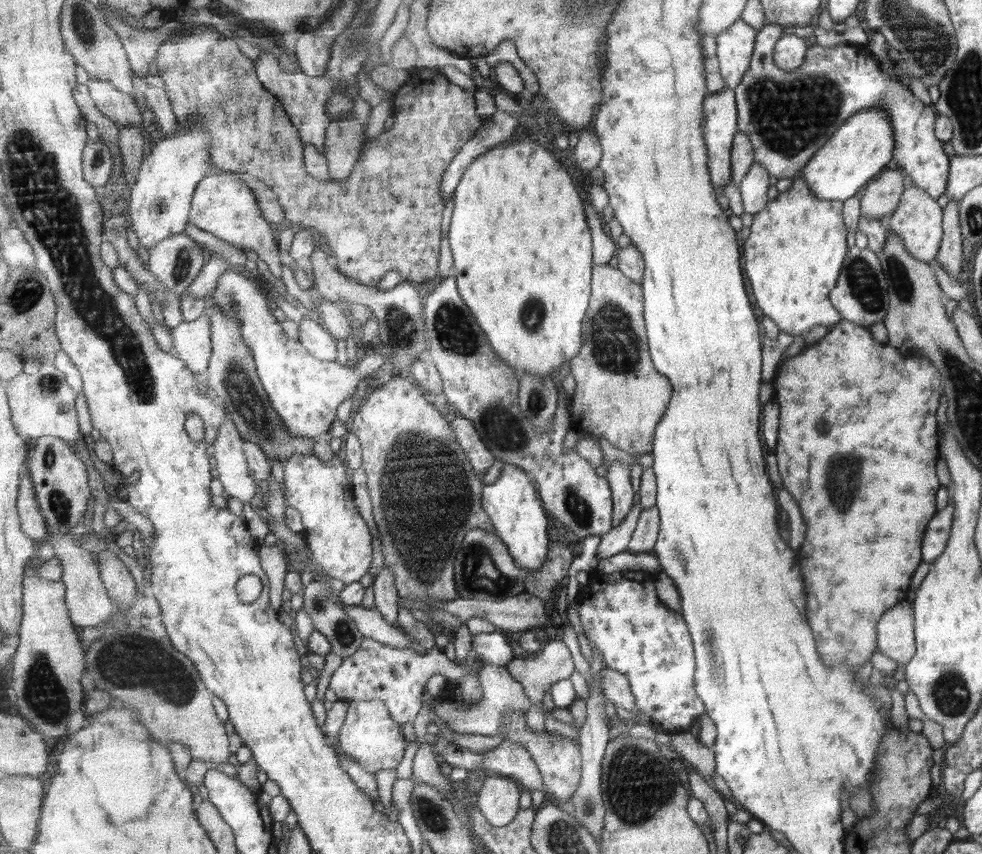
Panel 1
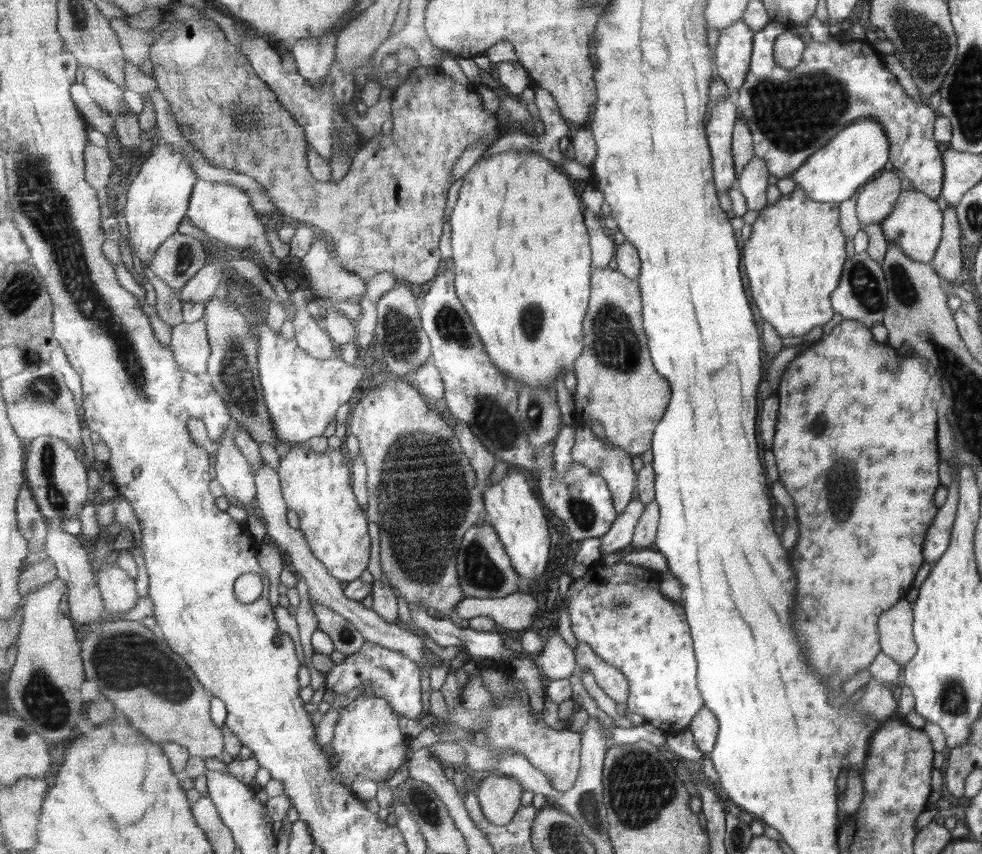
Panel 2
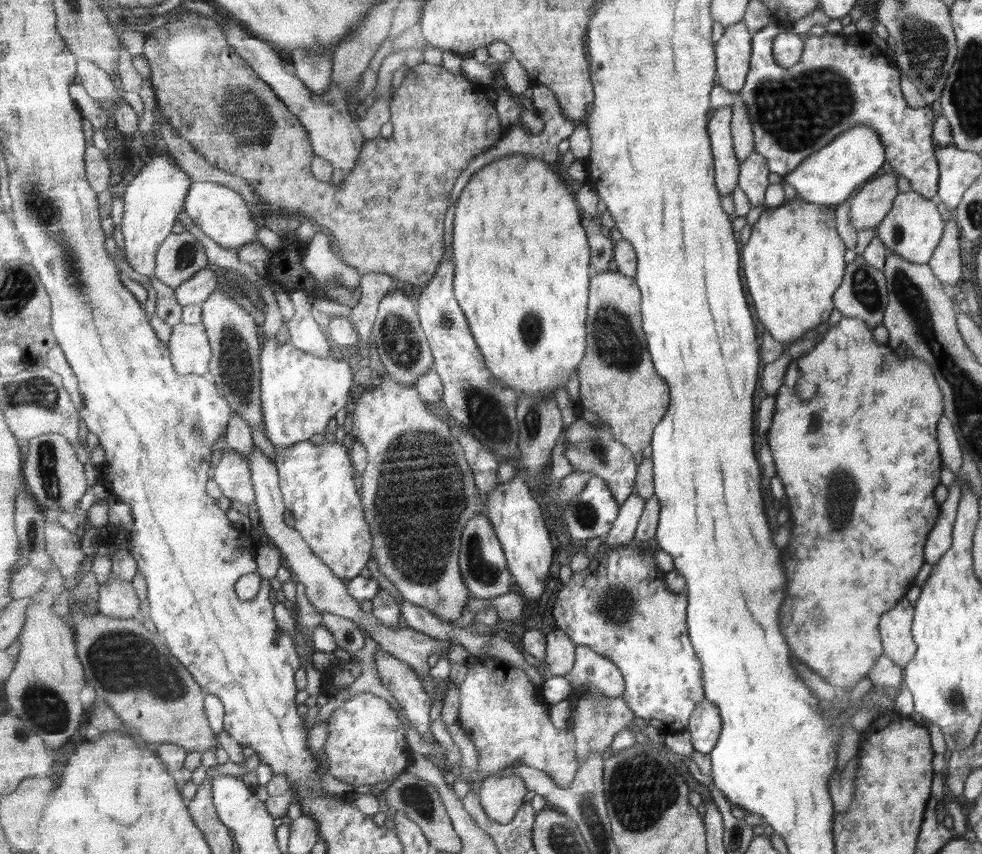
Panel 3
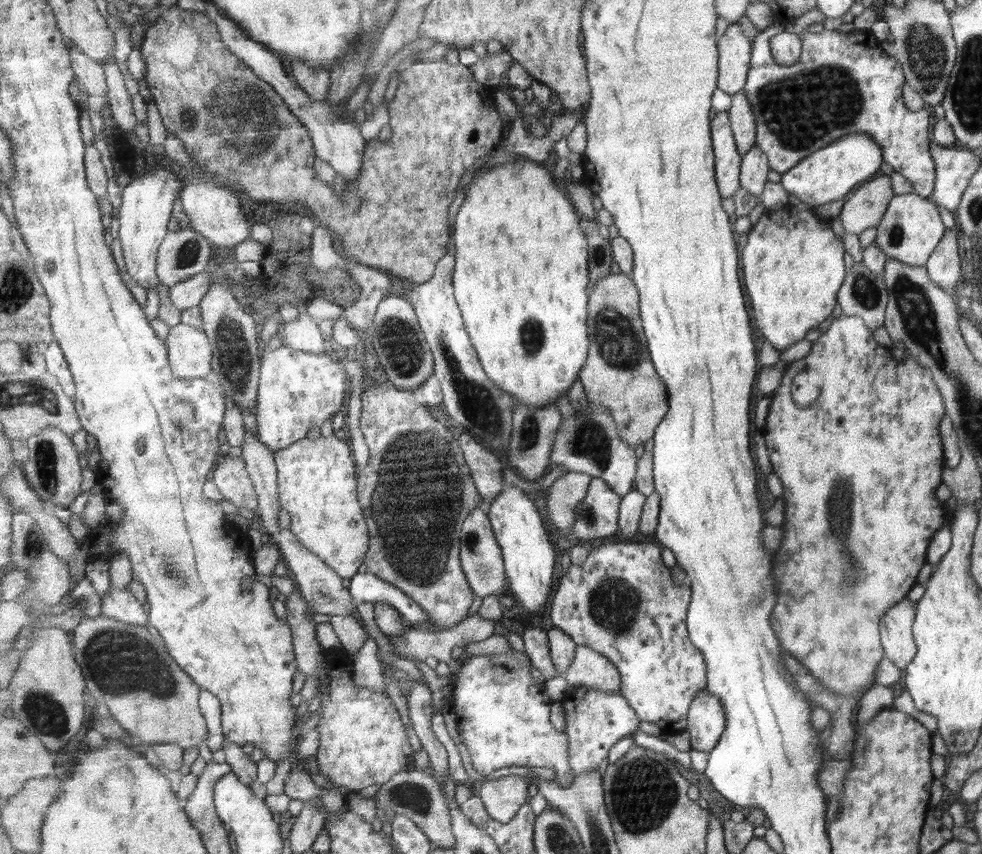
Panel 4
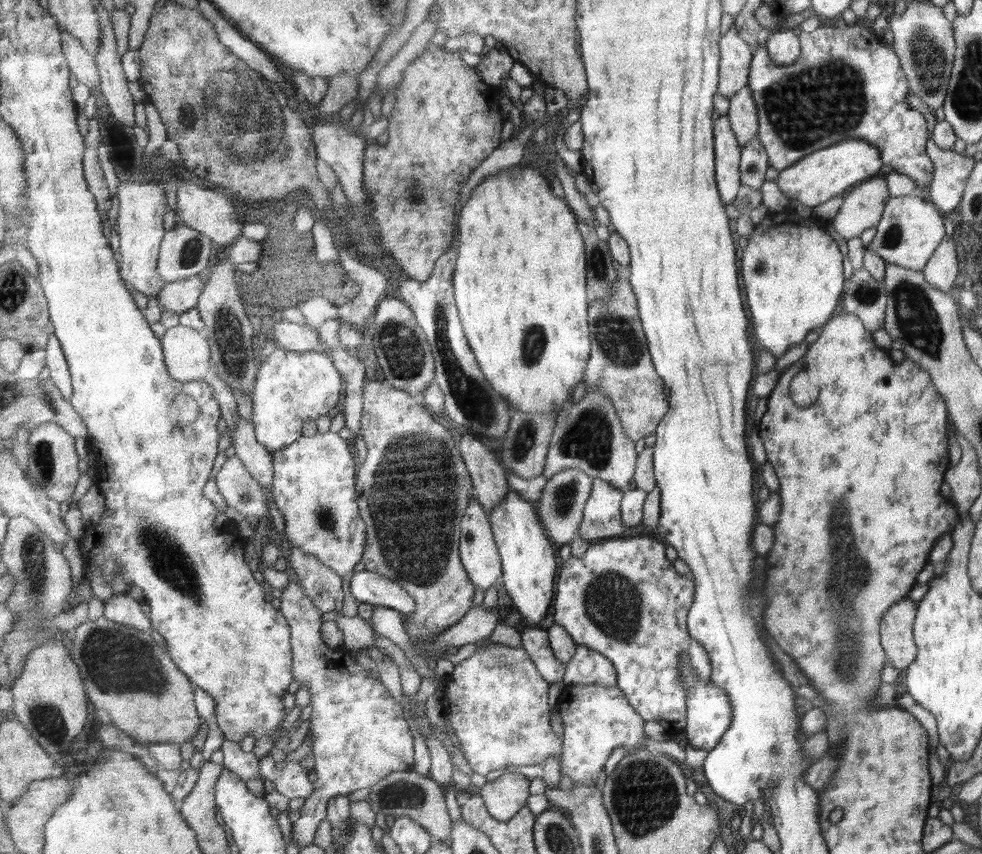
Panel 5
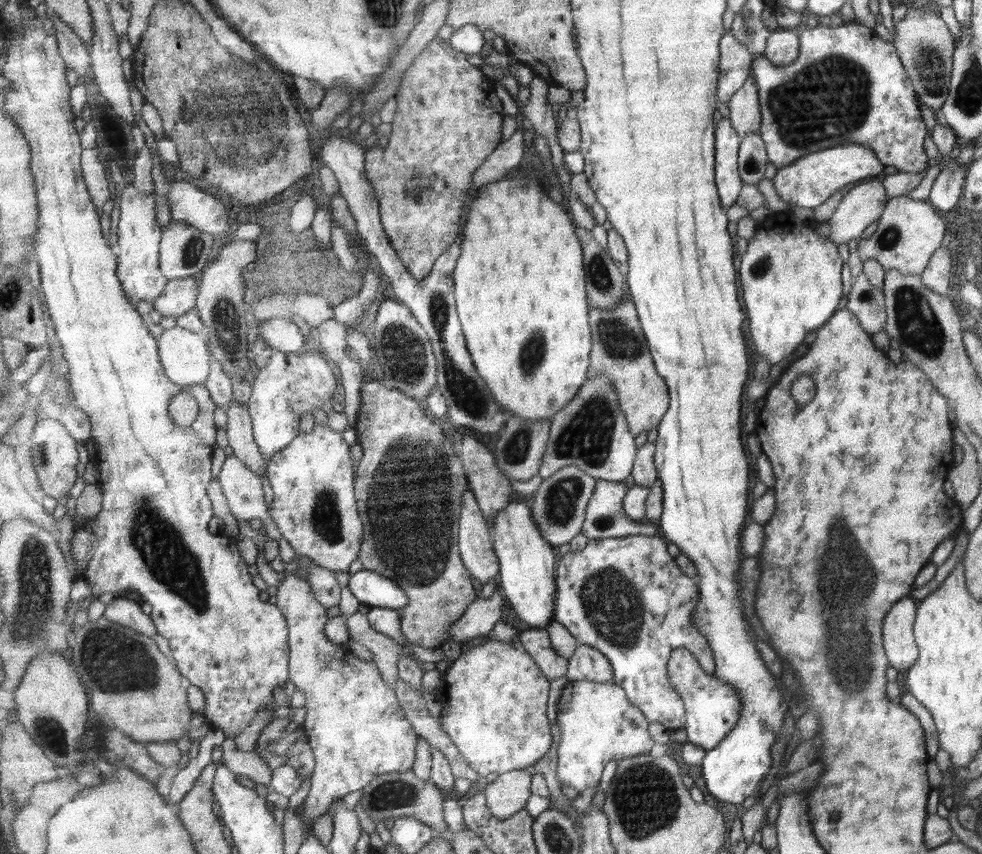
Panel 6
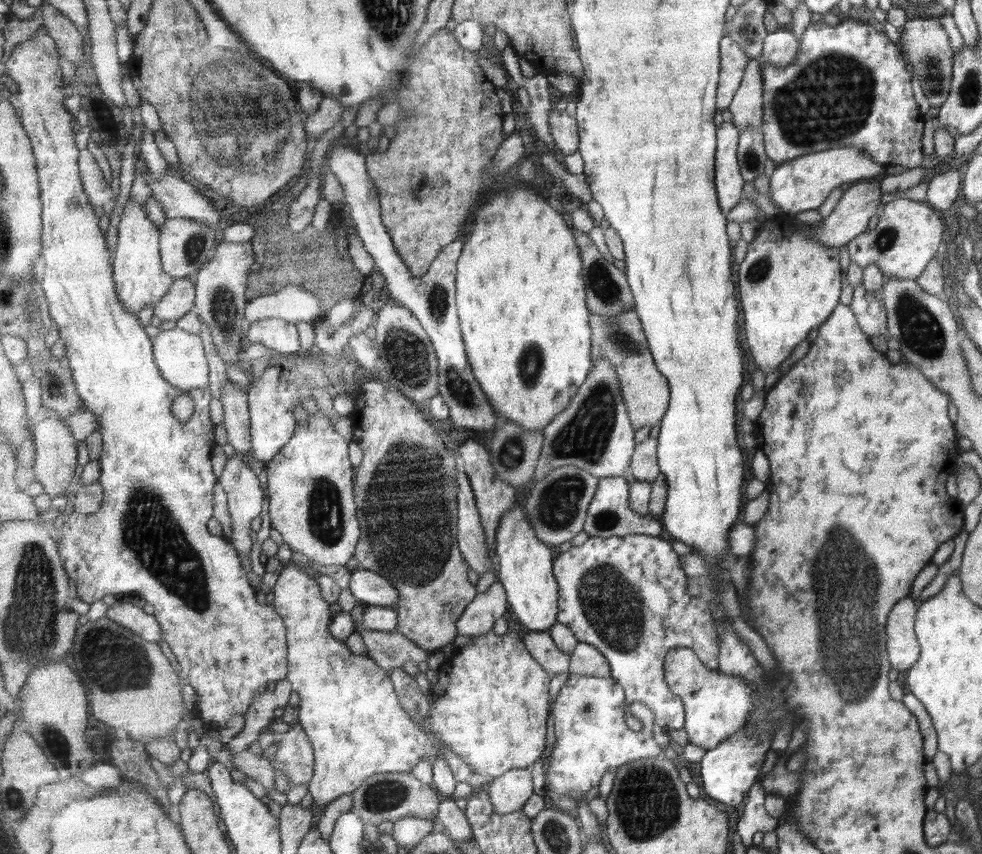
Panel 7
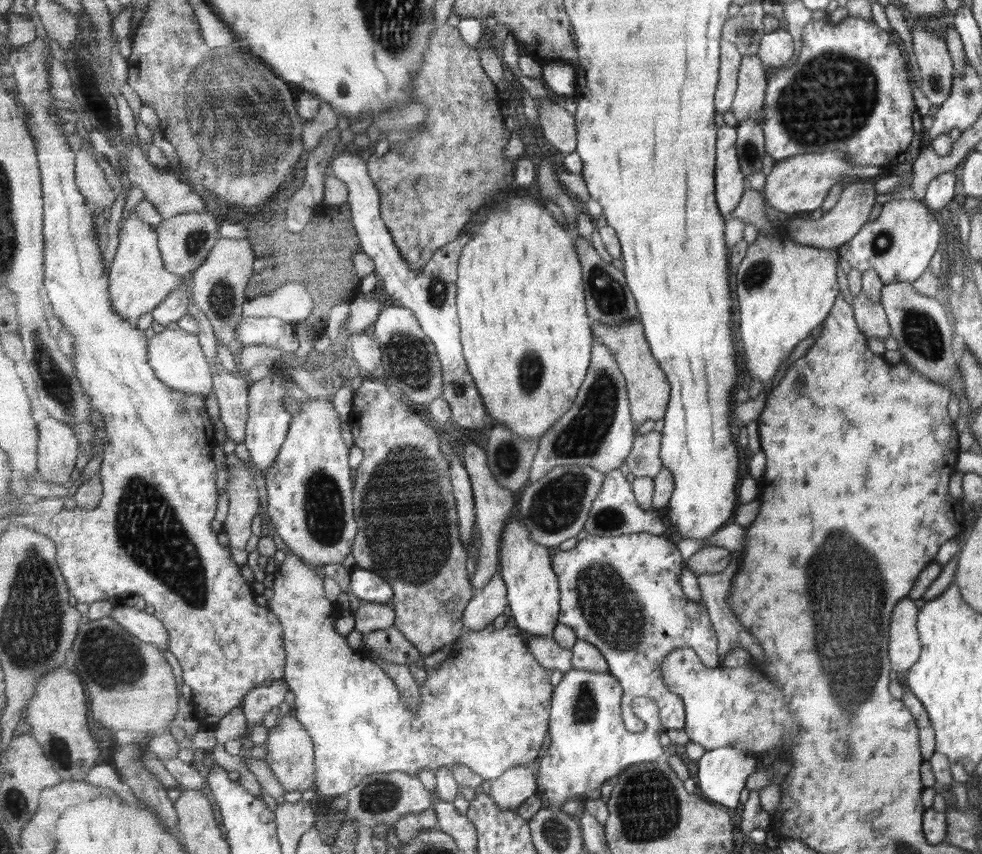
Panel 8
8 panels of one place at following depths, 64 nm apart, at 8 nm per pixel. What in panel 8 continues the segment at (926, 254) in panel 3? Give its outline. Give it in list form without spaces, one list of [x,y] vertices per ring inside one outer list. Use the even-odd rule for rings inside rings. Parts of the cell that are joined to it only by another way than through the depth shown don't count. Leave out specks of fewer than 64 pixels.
[[[892,199],[882,204],[877,218],[867,221],[859,232],[845,244],[838,246],[838,256],[859,271],[871,268],[884,284],[912,283],[928,267],[939,244],[939,226],[928,208],[915,199]]]

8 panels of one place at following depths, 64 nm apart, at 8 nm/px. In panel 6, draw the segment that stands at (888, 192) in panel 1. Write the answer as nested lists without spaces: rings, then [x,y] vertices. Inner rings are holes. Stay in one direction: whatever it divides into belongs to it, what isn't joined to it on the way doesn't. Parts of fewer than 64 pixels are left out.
[[[870,180],[853,186],[827,220],[827,238],[835,246],[859,239],[861,232],[880,217],[888,199],[879,181]]]

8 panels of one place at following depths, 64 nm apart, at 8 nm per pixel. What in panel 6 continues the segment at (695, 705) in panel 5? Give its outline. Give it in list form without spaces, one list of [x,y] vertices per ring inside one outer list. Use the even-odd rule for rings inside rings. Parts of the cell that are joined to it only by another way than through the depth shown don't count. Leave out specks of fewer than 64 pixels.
[[[675,648],[669,662],[670,679],[686,703],[687,742],[696,744],[703,750],[711,750],[734,728],[740,700],[736,690],[724,687],[713,673],[705,674],[697,657],[687,648]]]

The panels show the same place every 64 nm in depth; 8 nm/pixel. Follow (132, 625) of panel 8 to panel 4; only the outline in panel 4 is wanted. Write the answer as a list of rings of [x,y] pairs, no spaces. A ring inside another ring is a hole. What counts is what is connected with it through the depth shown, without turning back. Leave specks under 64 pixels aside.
[[[113,586],[101,597],[101,614],[137,626],[146,627],[150,624],[146,604],[141,604],[127,587]]]

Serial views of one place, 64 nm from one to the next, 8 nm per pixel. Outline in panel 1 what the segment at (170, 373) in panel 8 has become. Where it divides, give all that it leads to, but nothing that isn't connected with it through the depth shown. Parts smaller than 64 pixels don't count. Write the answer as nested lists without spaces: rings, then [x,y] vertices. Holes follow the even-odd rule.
[[[210,314],[201,316],[195,322],[183,322],[177,329],[171,331],[173,350],[179,359],[187,364],[187,368],[196,375],[206,375],[209,366],[214,344],[211,342],[211,320]]]

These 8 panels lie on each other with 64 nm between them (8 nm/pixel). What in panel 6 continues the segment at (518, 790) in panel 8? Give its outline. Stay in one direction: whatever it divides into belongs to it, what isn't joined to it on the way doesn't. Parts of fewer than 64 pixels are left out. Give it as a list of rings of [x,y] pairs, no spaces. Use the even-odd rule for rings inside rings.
[[[527,769],[512,770],[496,776],[483,791],[490,804],[491,813],[499,819],[509,819],[526,809],[532,796],[531,778],[533,776]]]

